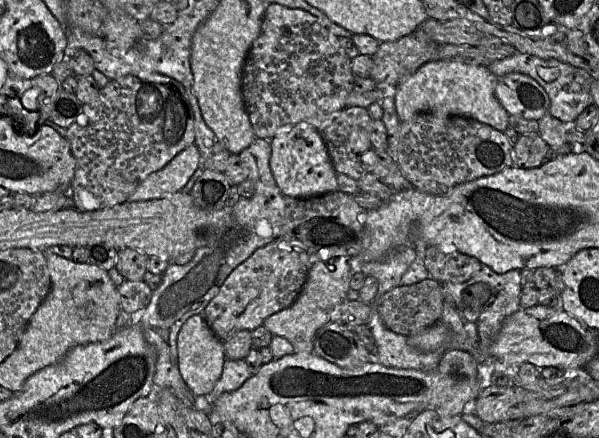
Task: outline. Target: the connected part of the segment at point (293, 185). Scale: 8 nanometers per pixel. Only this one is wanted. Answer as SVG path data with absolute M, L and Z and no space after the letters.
M307 122L284 125L270 140L270 168L285 197L313 198L338 189L337 172L331 163L320 131Z

